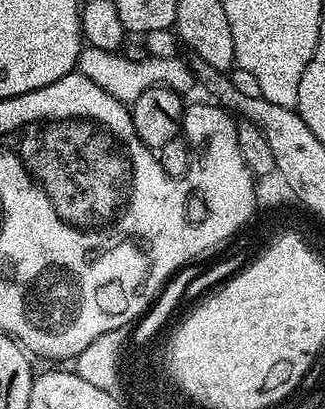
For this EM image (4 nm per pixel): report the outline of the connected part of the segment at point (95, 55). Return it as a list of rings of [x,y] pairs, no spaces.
[[[89,46],[83,47],[81,54],[78,55],[77,71],[84,78],[92,78],[100,90],[108,90],[112,98],[121,100],[123,104],[130,106],[144,90],[149,88],[163,87],[170,88],[179,94],[187,94],[196,88],[194,71],[190,69],[189,63],[178,56],[170,58],[154,57],[147,55],[146,60],[133,60],[130,56],[122,56],[121,51],[109,52]]]

